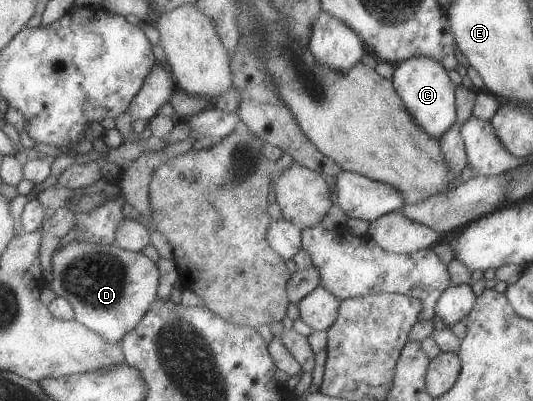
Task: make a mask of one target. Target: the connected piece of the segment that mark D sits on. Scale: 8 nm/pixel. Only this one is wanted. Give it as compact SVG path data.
M81 239L67 243L55 253L53 273L55 281L51 287L58 296L71 300L77 320L99 331L107 341L121 344L159 301L163 279L157 262L145 253L123 249L118 243L101 245Z

